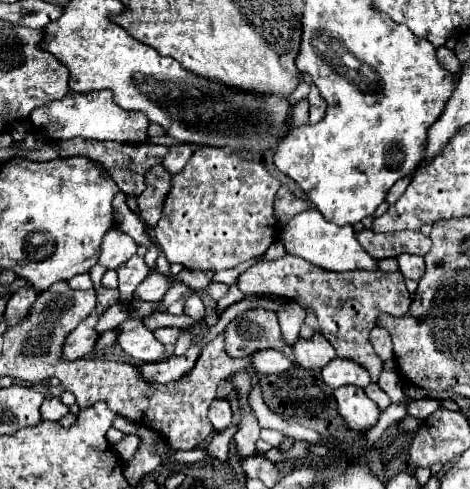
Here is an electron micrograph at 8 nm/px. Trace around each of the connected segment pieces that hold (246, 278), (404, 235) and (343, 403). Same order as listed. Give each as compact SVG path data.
M282 256L274 262L258 262L238 278L238 288L246 296L272 296L296 302L304 310L312 310L318 318L322 336L334 346L336 356L348 358L364 366L378 382L382 360L374 352L368 336L380 314L402 316L410 306L410 294L400 272L322 272L298 256Z
M370 230L358 232L360 246L374 258L396 258L404 252L426 256L432 248L432 240L420 232L404 230L394 234L376 234Z
M346 386L334 392L338 402L338 416L342 418L342 426L354 432L368 432L376 426L380 410L376 402L372 402L362 388Z

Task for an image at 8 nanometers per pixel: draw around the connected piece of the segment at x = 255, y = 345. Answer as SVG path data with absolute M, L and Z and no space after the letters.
M254 308L236 318L236 326L226 328L226 354L244 358L254 350L272 348L294 362L292 346L282 338L276 312Z

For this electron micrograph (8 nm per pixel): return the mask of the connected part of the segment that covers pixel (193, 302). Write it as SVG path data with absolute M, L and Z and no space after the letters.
M190 296L188 300L186 300L186 306L184 306L184 314L188 314L188 316L192 316L192 318L196 318L196 320L200 320L200 318L204 318L204 314L206 314L206 310L204 310L204 304L202 304L202 298L200 296Z

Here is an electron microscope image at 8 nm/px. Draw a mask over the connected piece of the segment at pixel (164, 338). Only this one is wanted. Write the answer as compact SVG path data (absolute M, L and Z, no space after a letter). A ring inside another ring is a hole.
M156 328L154 336L164 346L174 346L176 340L178 340L178 336L180 336L180 330L178 328Z

